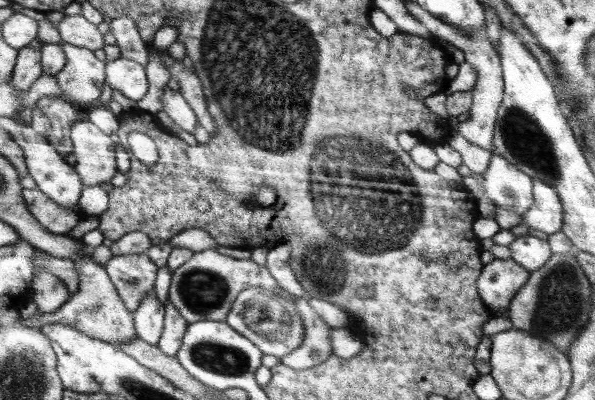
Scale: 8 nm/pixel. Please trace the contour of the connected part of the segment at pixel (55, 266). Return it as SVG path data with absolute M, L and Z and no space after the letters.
M37 248L36 273L48 271L63 278L70 292L76 294L80 290L81 274L75 259L60 258Z

